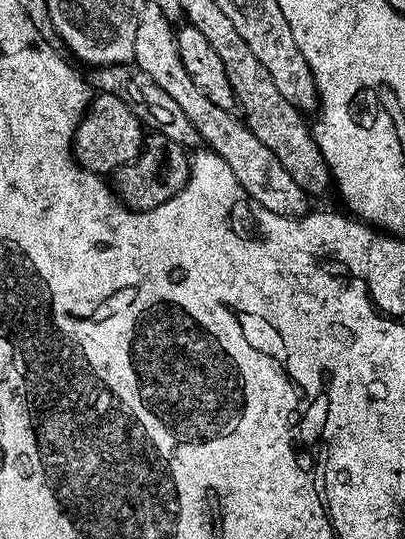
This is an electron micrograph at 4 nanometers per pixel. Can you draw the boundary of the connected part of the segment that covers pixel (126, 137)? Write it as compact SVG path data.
M99 93L75 128L73 156L79 168L96 175L114 174L116 169L138 157L142 151L145 140L142 124L140 114L127 102L112 93Z

